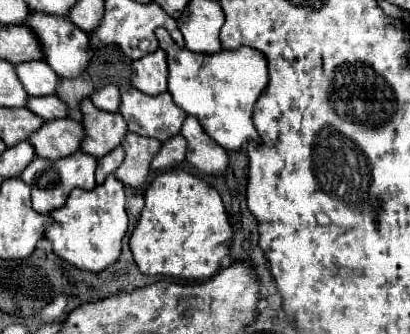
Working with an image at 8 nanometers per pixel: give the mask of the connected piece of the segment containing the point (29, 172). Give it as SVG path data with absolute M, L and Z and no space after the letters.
M83 151L75 157L71 157L71 159L59 159L59 163L47 163L47 159L35 157L31 161L31 165L23 171L21 179L31 187L33 209L41 215L47 215L53 209L59 209L59 207L65 205L71 189L91 191L95 187L95 169L97 169L97 159L83 153Z

